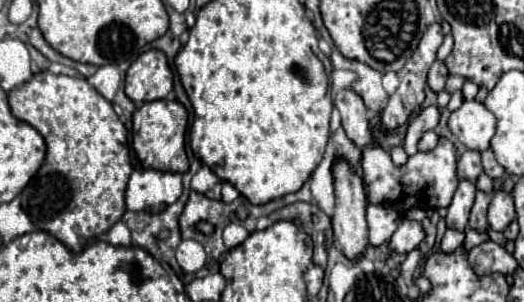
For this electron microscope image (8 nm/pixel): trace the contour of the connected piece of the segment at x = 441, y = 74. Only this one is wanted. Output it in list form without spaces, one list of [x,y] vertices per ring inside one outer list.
[[[434,61],[430,73],[428,73],[428,85],[432,91],[442,91],[444,89],[444,81],[448,77],[448,69],[446,69],[446,63],[444,61]]]

